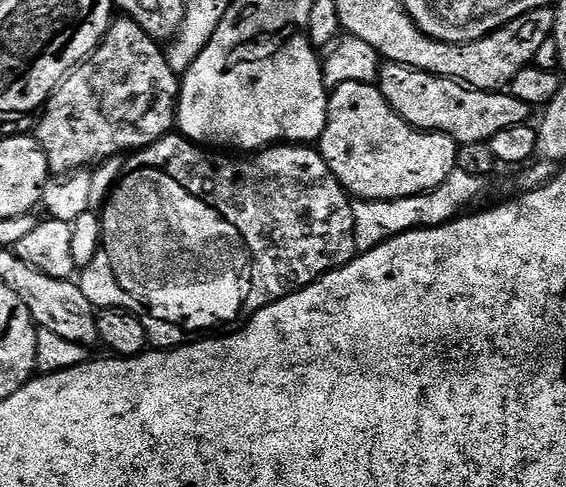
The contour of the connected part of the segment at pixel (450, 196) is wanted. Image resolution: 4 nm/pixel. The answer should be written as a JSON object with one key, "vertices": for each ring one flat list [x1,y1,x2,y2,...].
{"vertices":[[456,167,453,173,449,173,449,177,445,177,445,181,441,181,441,185,437,185,437,189,427,191,423,195,401,197,393,201,355,199,351,208,356,252,372,251,377,245,401,233,420,231,422,227,440,227,450,223,452,219,470,208,467,206,482,193,483,186,485,186,484,179,473,177,473,173,465,173,465,169]]}

